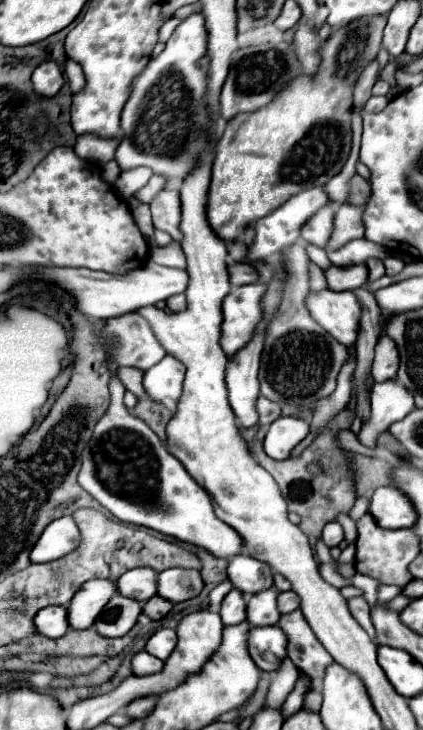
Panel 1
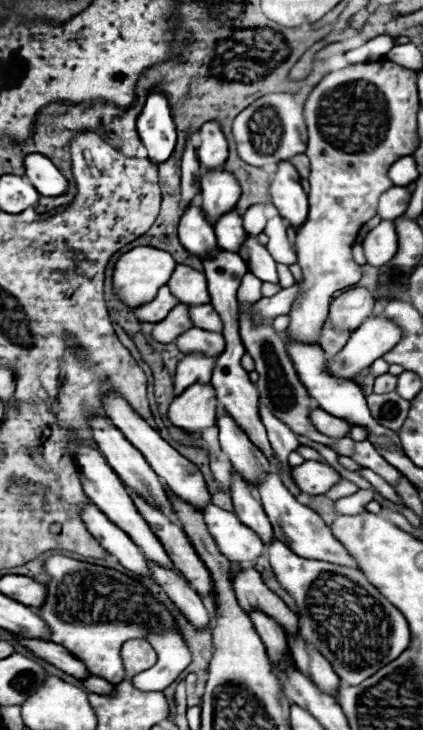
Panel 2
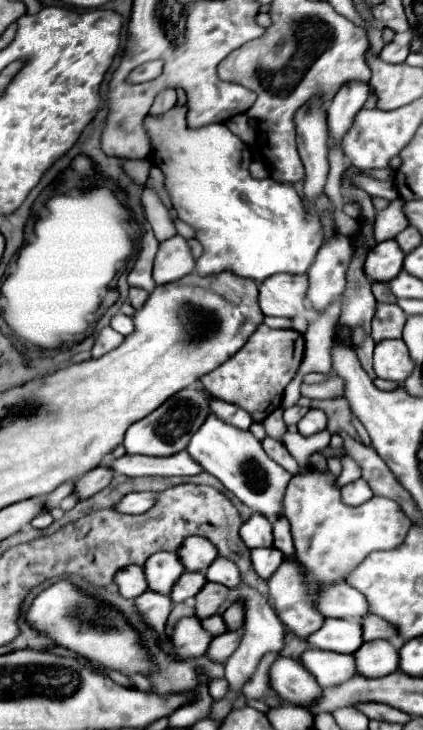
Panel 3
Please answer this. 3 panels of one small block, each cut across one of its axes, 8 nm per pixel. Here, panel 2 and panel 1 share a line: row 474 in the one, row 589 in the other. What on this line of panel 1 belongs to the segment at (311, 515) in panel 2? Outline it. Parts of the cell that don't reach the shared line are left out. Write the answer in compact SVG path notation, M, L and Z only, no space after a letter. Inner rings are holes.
M276 586L254 594L248 600L248 608L246 608L248 622L252 626L272 626L272 624L278 624L282 614L278 612L276 598L278 598L278 588Z

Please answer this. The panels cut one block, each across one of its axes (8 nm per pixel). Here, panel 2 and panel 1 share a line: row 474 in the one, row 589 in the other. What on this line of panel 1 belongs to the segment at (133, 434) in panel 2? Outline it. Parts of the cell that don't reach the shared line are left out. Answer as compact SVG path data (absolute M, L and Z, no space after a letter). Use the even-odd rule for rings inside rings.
M170 568L158 574L158 596L184 602L198 596L204 588L202 576L198 570L184 570L184 568Z

